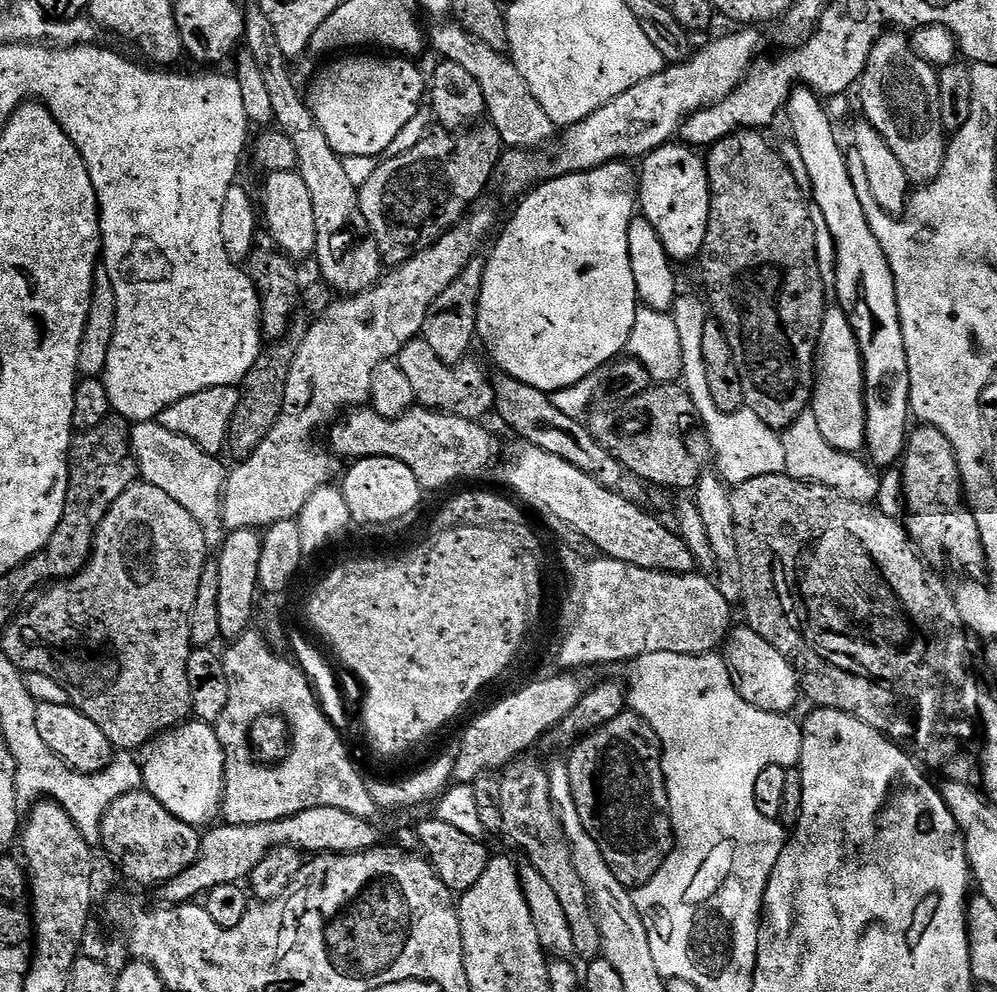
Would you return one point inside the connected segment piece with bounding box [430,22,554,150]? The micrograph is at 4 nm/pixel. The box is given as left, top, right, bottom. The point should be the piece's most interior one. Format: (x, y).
(521, 123)

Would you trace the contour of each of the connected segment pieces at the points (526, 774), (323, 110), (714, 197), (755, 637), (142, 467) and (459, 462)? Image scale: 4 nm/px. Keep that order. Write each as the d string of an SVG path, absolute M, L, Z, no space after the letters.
M521 754L504 765L499 781L498 802L504 827L503 835L509 836L524 851L524 860L546 878L547 885L554 890L570 924L575 955L581 956L584 962L597 959L601 955L600 935L592 918L592 904L588 901L588 891L582 878L578 878L578 870L574 870L572 851L568 848L567 839L552 804L545 765L540 765L532 754Z
M348 54L345 56L348 56L345 58L345 60L336 60L332 65L329 66L329 68L322 69L321 72L317 74L316 81L309 86L308 92L306 88L308 108L314 114L314 118L322 130L322 134L326 136L326 142L341 156L341 158L349 158L348 156L376 156L375 158L383 157L385 153L387 153L391 143L394 142L395 138L398 137L398 134L402 128L406 126L408 122L410 122L411 118L416 116L421 111L420 99L423 101L426 96L425 73L423 76L423 74L420 73L414 65L412 65L415 63L413 63L411 59L401 58L396 54Z
M741 130L733 132L731 136L723 136L707 149L707 184L711 196L709 198L708 229L704 235L704 244L700 248L698 263L700 263L700 276L704 279L704 288L708 291L707 307L714 319L719 322L726 336L726 342L730 344L730 350L734 354L746 408L756 414L766 426L775 430L783 430L791 426L809 407L816 363L816 343L820 337L820 323L824 317L826 301L824 301L824 284L820 281L819 270L816 269L816 228L812 225L813 213L810 211L805 189L794 178L794 174L788 169L787 162L780 157L779 151L768 145L768 140L764 135L765 133L760 130Z
M742 624L740 628L733 627L722 644L722 655L735 688L746 702L768 713L787 715L793 711L797 698L800 698L796 669L753 628L746 624Z
M158 422L133 423L130 428L130 439L132 455L136 457L136 466L143 483L158 486L158 490L170 494L170 498L174 498L174 502L178 502L178 506L190 510L193 518L202 525L211 526L212 523L220 520L220 502L224 494L226 468L216 461L217 457L213 453L202 450L202 446L197 441L166 430Z
M361 406L341 415L331 425L327 443L337 457L349 456L352 462L379 456L406 462L406 466L414 470L414 478L418 478L421 489L428 490L444 488L455 480L476 476L495 462L496 440L484 426L479 420L458 418L419 406L387 420L370 406Z

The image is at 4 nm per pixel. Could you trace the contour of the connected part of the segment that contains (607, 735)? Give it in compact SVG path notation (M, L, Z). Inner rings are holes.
M625 710L577 741L566 756L582 826L602 850L614 878L630 890L654 878L674 840L661 755L654 729L637 712Z

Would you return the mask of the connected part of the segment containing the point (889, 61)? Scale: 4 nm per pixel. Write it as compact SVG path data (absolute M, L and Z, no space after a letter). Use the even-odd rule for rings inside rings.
M888 30L872 43L864 72L858 81L860 108L868 121L890 146L913 185L923 186L940 173L946 147L946 129L940 117L937 69L912 48L903 31Z

